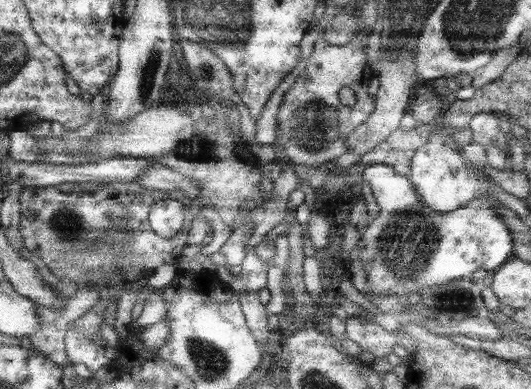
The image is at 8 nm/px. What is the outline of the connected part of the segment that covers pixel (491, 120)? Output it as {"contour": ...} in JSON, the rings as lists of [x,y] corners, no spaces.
{"contour":[[[479,112],[469,120],[469,129],[473,142],[481,144],[485,149],[497,146],[503,149],[507,156],[510,134],[500,129],[499,120],[496,113]]]}

